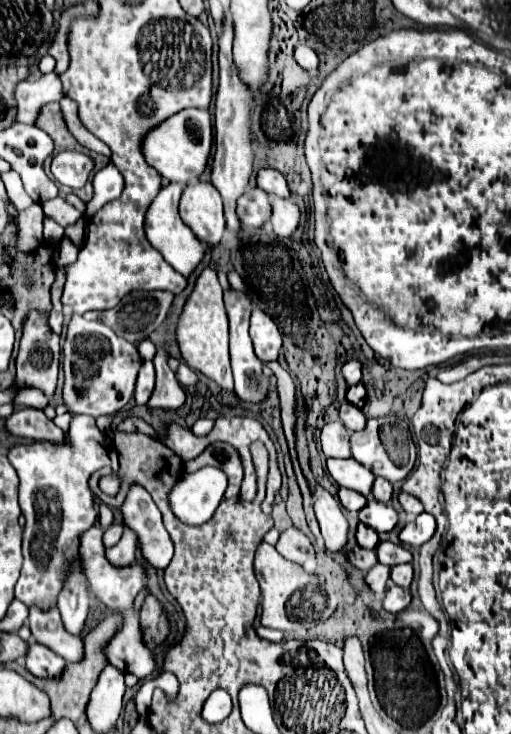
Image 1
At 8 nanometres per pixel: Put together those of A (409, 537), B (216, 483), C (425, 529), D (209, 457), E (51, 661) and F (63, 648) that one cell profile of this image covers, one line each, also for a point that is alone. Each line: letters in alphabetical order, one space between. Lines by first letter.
A C
B
D
E
F

